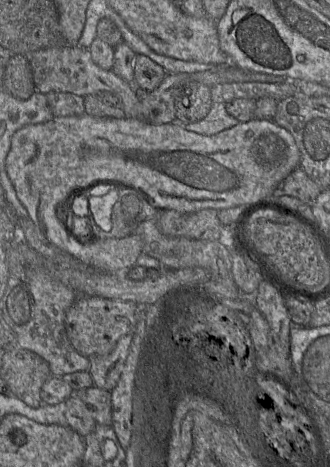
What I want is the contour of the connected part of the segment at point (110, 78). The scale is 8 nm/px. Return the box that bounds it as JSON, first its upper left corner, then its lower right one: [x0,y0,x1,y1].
[24,45,141,118]

